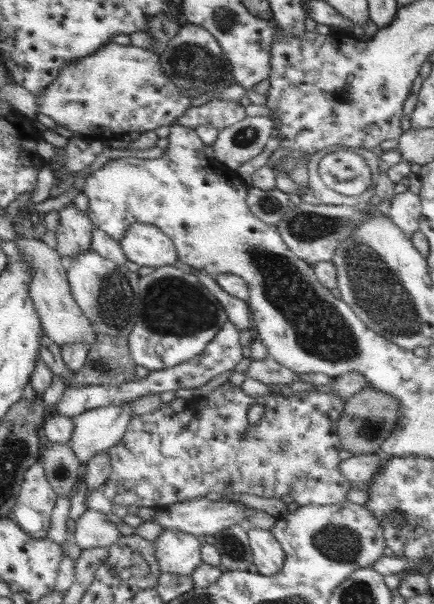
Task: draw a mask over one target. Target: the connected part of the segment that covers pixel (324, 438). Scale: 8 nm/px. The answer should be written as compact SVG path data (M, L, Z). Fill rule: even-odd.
M229 380L227 383L221 385L212 391L207 397L207 403L203 407L203 411L183 411L177 413L171 405L164 404L161 410L155 413L147 413L146 415L136 416L135 420L131 422L131 426L125 435L123 442L113 447L111 451L111 460L113 460L113 474L110 475L108 482L104 485L103 490L105 495L114 503L119 505L136 505L141 509L149 509L151 507L165 507L172 506L174 503L188 502L197 498L205 498L207 493L217 492L224 497L233 495L233 493L251 493L259 497L277 497L282 500L295 500L299 506L308 505L331 505L347 501L346 495L351 488L357 486L350 483L350 481L342 475L341 459L339 452L342 449L341 441L338 437L337 423L341 413L345 409L345 400L341 400L337 394L320 393L316 391L303 391L302 393L294 393L291 397L284 397L282 394L263 395L263 397L255 397L255 399L245 395L242 387L233 385ZM259 404L265 409L265 415L261 417L259 423L251 425L248 422L247 415L249 407Z

